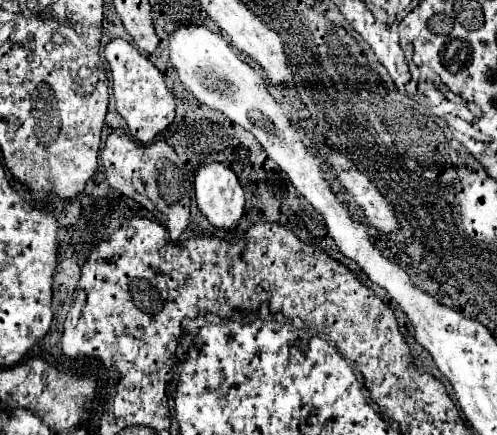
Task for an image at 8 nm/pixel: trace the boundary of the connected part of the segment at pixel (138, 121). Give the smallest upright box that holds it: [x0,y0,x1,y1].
[106,38,176,144]

